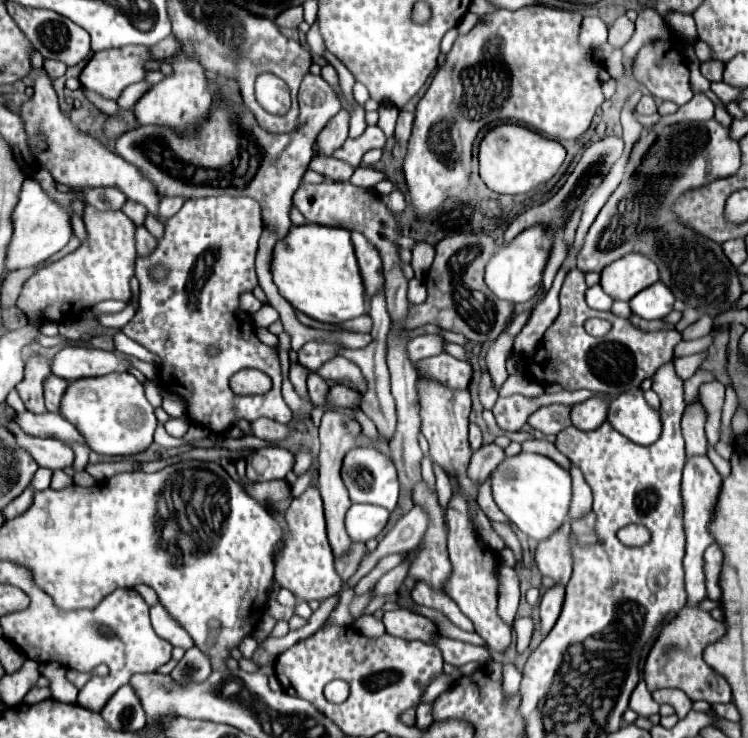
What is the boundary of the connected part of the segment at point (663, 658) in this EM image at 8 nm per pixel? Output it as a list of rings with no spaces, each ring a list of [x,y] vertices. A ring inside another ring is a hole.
[[[689,608],[689,612],[679,612],[679,616],[675,616],[667,626],[663,626],[659,638],[649,650],[645,662],[645,682],[649,692],[661,688],[679,688],[691,700],[705,700],[709,704],[731,702],[729,682],[703,660],[705,644],[715,644],[723,636],[725,636],[725,624],[713,620],[709,612],[703,612],[699,608]]]

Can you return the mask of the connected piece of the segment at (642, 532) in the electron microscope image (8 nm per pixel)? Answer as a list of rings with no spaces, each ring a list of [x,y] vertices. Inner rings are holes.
[[[629,524],[617,532],[617,538],[625,546],[645,546],[651,540],[651,532],[641,524]]]

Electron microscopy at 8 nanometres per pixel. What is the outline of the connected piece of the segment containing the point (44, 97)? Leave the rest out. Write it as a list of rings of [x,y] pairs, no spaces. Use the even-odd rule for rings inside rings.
[[[41,70],[41,74],[35,78],[33,84],[33,98],[29,102],[25,102],[19,108],[19,114],[25,122],[25,130],[29,134],[29,144],[33,146],[35,152],[35,164],[37,166],[45,166],[49,168],[49,172],[53,174],[53,178],[65,186],[71,186],[75,190],[81,190],[85,186],[97,188],[97,186],[115,186],[119,188],[129,200],[143,204],[149,214],[153,214],[155,218],[159,216],[159,202],[161,202],[161,194],[157,192],[155,184],[131,162],[123,160],[121,156],[117,156],[115,152],[107,150],[97,138],[89,136],[89,134],[81,134],[67,116],[63,116],[63,112],[59,110],[59,102],[57,102],[57,94],[53,90],[53,84],[49,80],[49,76]],[[37,134],[43,134],[47,138],[47,152],[39,152],[35,148],[37,142]]]

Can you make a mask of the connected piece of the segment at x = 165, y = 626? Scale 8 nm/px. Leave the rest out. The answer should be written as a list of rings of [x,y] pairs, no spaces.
[[[159,602],[155,606],[151,606],[151,624],[153,624],[153,630],[161,638],[169,640],[173,646],[181,646],[185,650],[195,646],[193,640],[191,640],[191,636],[185,632],[185,628]]]

